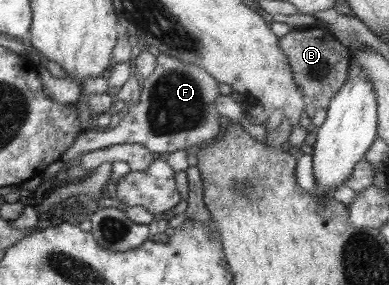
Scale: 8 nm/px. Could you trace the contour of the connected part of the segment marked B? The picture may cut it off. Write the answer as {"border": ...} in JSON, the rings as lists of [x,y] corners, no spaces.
{"border":[[[310,26],[306,29],[290,30],[280,37],[279,48],[285,53],[294,81],[303,93],[304,112],[314,130],[320,128],[327,114],[331,98],[340,91],[347,79],[351,51],[341,45],[328,28]]]}

